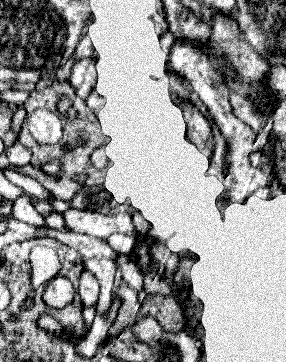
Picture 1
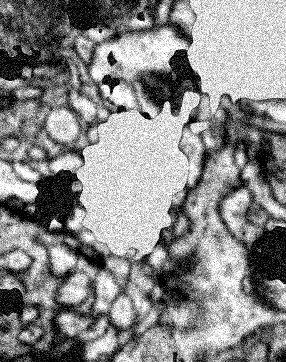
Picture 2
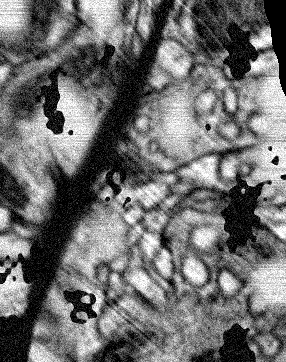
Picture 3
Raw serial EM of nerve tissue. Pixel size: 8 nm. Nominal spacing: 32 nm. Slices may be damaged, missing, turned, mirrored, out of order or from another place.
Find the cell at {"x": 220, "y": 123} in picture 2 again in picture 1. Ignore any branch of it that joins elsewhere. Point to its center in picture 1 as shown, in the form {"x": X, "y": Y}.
{"x": 200, "y": 131}

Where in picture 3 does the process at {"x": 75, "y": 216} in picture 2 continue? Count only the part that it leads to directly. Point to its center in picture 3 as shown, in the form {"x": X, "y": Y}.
{"x": 54, "y": 300}

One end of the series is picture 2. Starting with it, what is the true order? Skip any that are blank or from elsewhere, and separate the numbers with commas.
2, 1, 3

